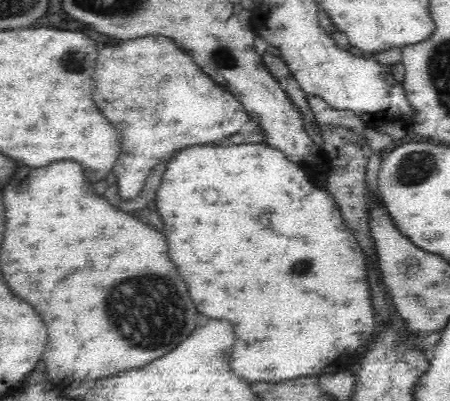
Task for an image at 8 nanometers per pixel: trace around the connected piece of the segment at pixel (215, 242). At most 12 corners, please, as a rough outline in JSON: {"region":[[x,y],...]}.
{"region":[[196,145],[170,259],[250,383],[340,371],[366,254],[278,148]]}

